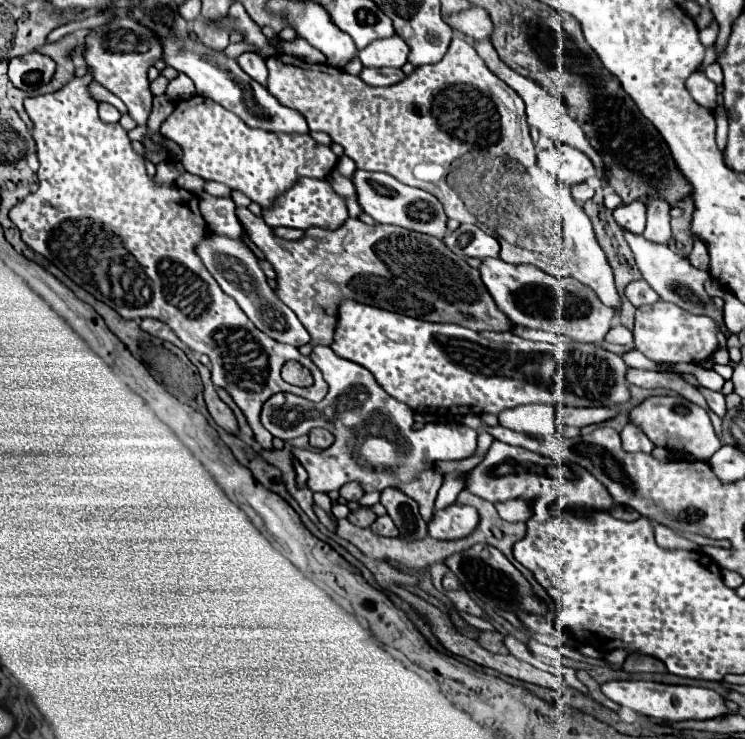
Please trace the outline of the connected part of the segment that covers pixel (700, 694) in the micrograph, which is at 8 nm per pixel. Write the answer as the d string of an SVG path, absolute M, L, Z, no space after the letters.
M624 679L624 681L606 681L602 687L602 693L616 701L618 705L630 707L636 713L660 719L660 721L686 721L686 719L710 719L718 715L726 715L728 709L724 705L724 699L706 687L692 687L692 685L666 685L656 681L644 681L644 679Z

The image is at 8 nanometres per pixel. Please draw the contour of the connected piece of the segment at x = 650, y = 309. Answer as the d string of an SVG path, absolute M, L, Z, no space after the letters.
M656 301L654 305L642 305L636 309L636 321L634 321L634 347L642 351L648 359L656 363L704 363L714 355L718 349L718 325L710 317L694 315L686 310L680 309L674 303Z

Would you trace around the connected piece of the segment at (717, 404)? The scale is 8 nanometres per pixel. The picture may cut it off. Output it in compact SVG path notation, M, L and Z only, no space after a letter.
M698 387L698 389L700 389L700 393L704 395L704 399L708 401L710 409L712 409L714 413L718 413L720 417L724 417L724 413L726 413L724 395L722 395L722 393L716 393L716 391L710 391L710 389L704 389L704 387Z

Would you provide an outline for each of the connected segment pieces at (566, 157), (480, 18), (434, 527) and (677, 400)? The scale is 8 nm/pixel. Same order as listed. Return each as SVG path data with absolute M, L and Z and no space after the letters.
M554 145L550 149L540 151L538 167L546 169L550 175L554 175L566 187L582 183L582 181L598 175L598 169L594 167L594 163L582 151L578 151L576 147L570 147L570 145Z
M472 7L468 11L462 11L462 13L456 13L452 17L446 17L446 23L450 27L462 31L470 39L476 39L476 41L486 39L494 31L494 27L492 27L494 23L492 23L488 11L482 9L482 7Z
M450 505L442 511L434 511L432 521L428 523L428 535L434 539L462 539L476 531L480 515L474 507L468 505Z
M680 395L648 397L644 403L640 403L638 407L634 407L630 411L630 423L640 427L644 431L644 435L656 447L664 447L668 451L674 449L678 453L688 453L702 461L708 461L722 447L722 441L714 433L708 413L702 407L690 403L688 399L684 399Z

